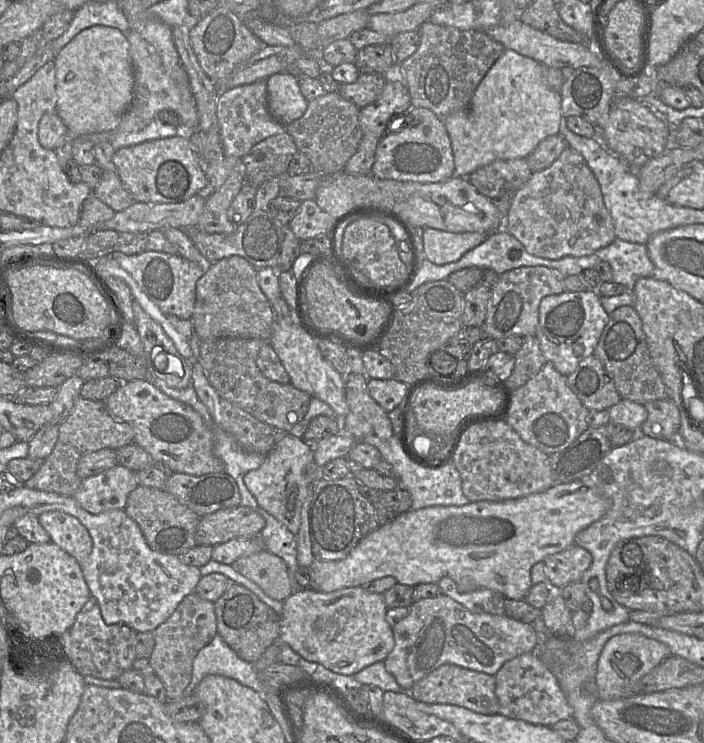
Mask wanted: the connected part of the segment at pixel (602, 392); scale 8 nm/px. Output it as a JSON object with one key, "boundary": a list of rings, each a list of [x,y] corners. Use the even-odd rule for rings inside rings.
{"boundary":[[[591,354],[580,361],[577,368],[567,376],[567,383],[581,403],[589,410],[606,410],[616,405],[621,396],[601,361]]]}

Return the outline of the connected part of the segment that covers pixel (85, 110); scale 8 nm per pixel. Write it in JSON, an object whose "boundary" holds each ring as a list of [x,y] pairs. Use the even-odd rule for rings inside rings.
{"boundary":[[[92,26],[56,54],[56,113],[72,137],[114,131],[130,106],[134,73],[126,34],[112,27]]]}

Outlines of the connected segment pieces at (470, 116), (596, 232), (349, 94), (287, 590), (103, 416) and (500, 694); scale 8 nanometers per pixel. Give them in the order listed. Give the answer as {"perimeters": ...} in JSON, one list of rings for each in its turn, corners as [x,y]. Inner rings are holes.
{"perimeters":[[[[505,49],[475,89],[469,106],[464,110],[451,113],[443,119],[443,123],[449,135],[452,147],[455,176],[467,177],[476,169],[488,165],[497,160],[527,159],[540,142],[542,142],[545,138],[552,135],[556,135],[560,132],[561,124],[564,123],[566,118],[564,118],[564,116],[562,115],[560,92],[553,90],[547,83],[547,68],[554,67],[545,67],[543,64],[532,58],[523,56],[511,49]]],[[[569,146],[549,167],[533,172],[528,181],[512,195],[503,228],[520,241],[529,254],[550,260],[587,256],[616,239],[613,220],[604,204],[597,179],[583,156]]],[[[360,74],[355,82],[342,84],[337,91],[345,99],[362,109],[378,98],[386,83],[387,81],[382,74]]],[[[266,549],[241,557],[231,566],[275,600],[284,601],[293,593],[285,561]]],[[[78,397],[69,416],[60,424],[58,441],[72,445],[82,455],[104,448],[117,449],[133,443],[132,427],[114,419],[104,401]]],[[[534,652],[507,661],[494,676],[499,714],[550,727],[561,720],[572,718],[573,710],[556,678]]]]}

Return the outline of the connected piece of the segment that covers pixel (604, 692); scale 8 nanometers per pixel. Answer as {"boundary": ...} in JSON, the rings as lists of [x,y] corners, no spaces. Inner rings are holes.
{"boundary":[[[626,633],[612,637],[598,658],[598,700],[610,701],[639,695],[638,690],[635,690],[635,683],[670,656],[672,655],[667,645],[641,634]]]}

